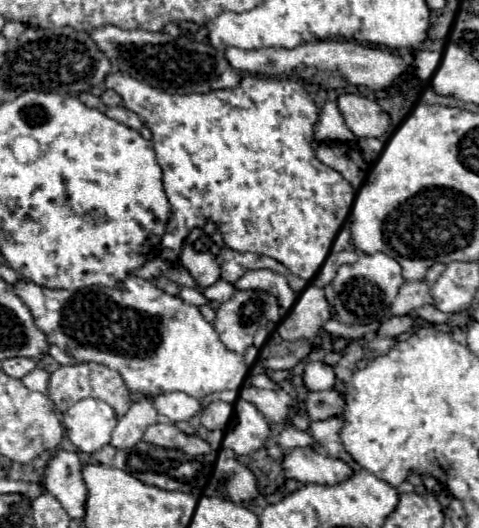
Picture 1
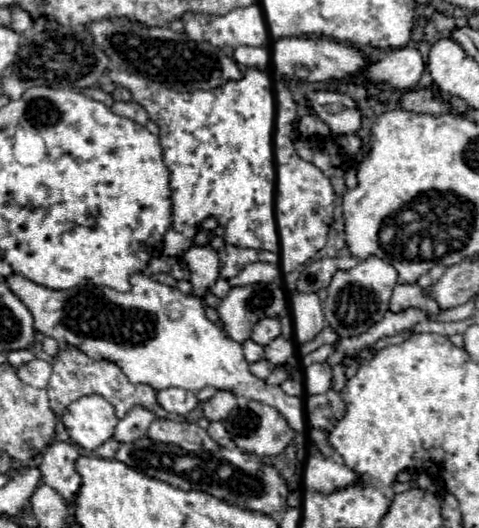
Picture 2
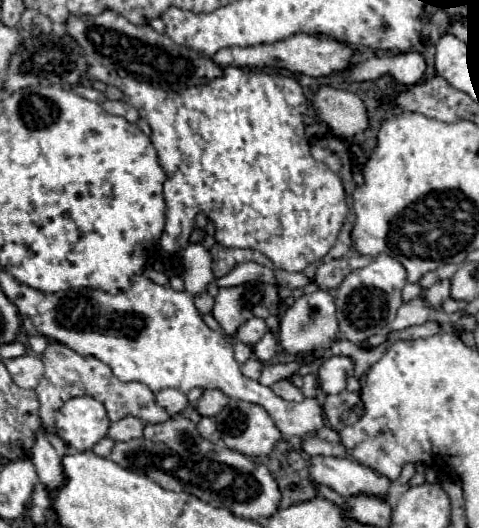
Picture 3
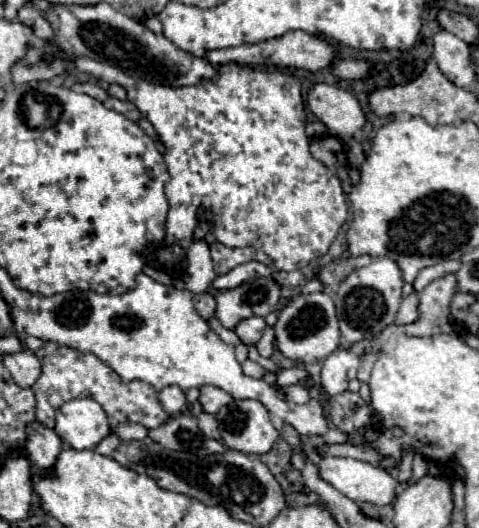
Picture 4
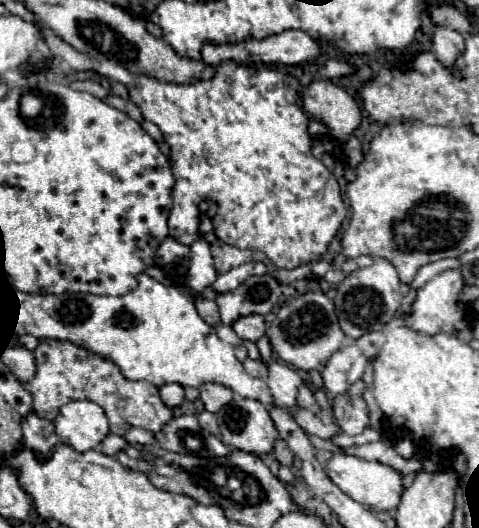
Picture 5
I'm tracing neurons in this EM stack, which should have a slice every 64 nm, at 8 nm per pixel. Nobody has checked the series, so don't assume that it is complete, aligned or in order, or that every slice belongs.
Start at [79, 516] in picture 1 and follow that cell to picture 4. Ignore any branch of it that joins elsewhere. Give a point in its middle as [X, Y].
[44, 446]

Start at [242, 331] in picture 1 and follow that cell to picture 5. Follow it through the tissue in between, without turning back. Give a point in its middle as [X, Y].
[258, 296]

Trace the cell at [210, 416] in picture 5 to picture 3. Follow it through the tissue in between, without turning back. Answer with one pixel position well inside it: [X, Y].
[208, 430]

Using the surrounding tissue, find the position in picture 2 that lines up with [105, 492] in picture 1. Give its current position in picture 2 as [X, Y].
[106, 488]

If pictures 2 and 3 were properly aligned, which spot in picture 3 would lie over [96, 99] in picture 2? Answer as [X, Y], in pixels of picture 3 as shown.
[87, 99]

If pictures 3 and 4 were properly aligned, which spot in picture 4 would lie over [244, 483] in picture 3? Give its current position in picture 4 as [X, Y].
[244, 483]

